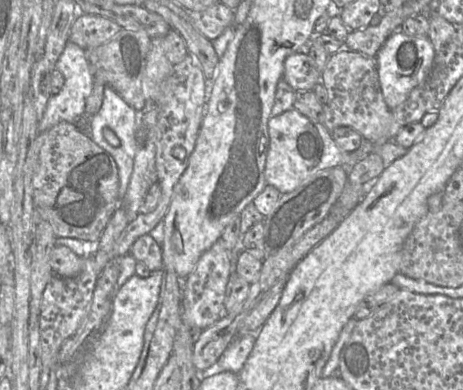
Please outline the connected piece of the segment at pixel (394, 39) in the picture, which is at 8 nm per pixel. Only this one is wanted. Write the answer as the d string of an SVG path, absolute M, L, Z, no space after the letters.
M393 32L386 39L375 58L381 92L389 109L392 110L406 101L411 91L429 73L434 57L435 50L428 37Z

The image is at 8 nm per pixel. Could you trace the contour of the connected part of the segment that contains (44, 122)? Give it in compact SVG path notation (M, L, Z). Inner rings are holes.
M68 42L55 64L55 69L65 78L60 92L51 96L44 114L38 122L38 134L43 133L60 122L77 123L85 113L85 104L94 86L93 69L87 57L87 51L73 42Z

